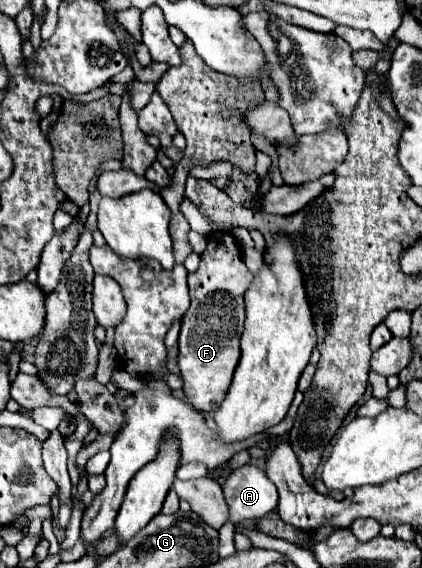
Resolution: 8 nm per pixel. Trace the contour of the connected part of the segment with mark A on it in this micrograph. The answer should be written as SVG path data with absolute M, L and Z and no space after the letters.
M242 465L224 483L224 499L230 507L230 521L260 519L272 513L278 501L276 487L264 477L264 471L254 465Z

